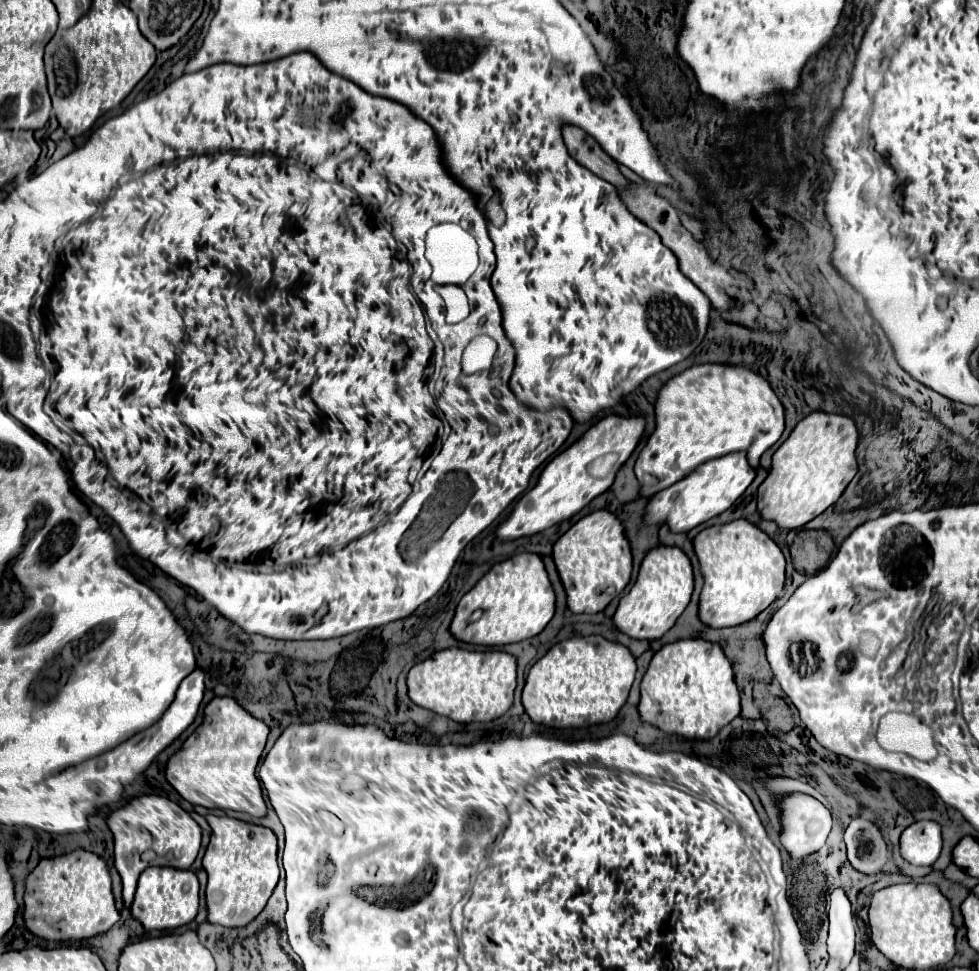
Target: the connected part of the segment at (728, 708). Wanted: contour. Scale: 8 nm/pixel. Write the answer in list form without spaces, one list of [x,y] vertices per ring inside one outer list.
[[[702,638],[664,644],[650,660],[640,684],[640,720],[666,734],[706,740],[740,714],[740,696],[732,664],[718,644]]]

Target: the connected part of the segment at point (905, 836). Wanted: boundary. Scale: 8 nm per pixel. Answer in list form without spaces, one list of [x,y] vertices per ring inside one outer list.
[[[930,820],[914,822],[900,836],[900,854],[914,866],[932,866],[940,854],[940,826]]]

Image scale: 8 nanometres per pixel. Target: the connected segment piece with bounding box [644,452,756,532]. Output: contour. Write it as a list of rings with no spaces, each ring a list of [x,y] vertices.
[[[744,452],[708,460],[680,482],[654,494],[644,508],[644,524],[666,524],[672,532],[688,532],[694,526],[704,524],[706,520],[730,508],[736,502],[736,498],[750,486],[754,476],[756,472],[748,464]]]

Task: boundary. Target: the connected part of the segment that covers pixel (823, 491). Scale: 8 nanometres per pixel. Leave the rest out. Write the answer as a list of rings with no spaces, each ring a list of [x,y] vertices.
[[[810,412],[802,418],[790,436],[780,444],[780,448],[772,456],[772,468],[766,480],[758,486],[756,492],[756,510],[764,520],[776,522],[782,530],[800,528],[818,514],[822,514],[828,506],[832,506],[848,482],[856,474],[856,444],[858,444],[858,430],[848,416],[842,414],[826,414],[826,412]]]

